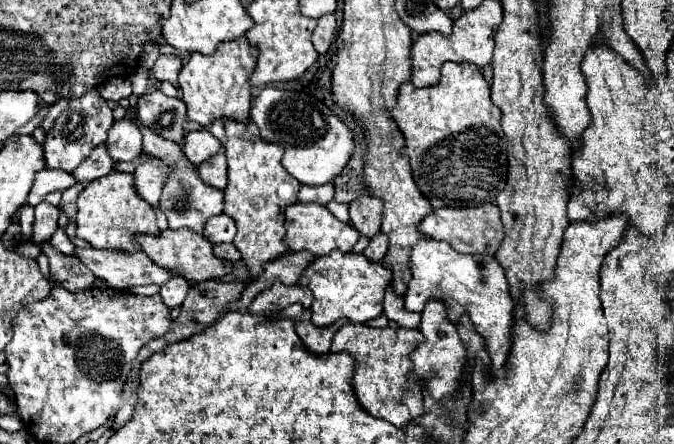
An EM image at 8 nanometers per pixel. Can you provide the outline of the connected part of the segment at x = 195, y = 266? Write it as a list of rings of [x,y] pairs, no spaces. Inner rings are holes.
[[[165,229],[159,235],[137,235],[141,241],[141,249],[161,267],[177,271],[181,277],[187,277],[191,283],[217,279],[231,271],[231,261],[219,259],[213,255],[213,245],[199,233],[191,229]]]

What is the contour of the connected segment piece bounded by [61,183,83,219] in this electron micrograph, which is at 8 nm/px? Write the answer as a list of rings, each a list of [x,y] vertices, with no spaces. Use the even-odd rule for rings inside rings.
[[[77,183],[77,185],[73,185],[73,187],[69,187],[69,189],[65,189],[65,191],[61,193],[61,207],[63,207],[63,211],[65,211],[65,215],[67,215],[69,219],[73,219],[75,199],[77,199],[77,195],[79,195],[81,189],[83,189],[83,185]]]

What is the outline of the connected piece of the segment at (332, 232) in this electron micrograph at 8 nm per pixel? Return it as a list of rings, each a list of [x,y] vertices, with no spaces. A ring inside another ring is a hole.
[[[293,203],[285,209],[285,245],[289,251],[309,251],[315,257],[327,255],[333,249],[341,249],[345,253],[349,253],[353,249],[353,245],[359,239],[359,233],[355,231],[353,225],[341,223],[325,205],[317,205],[317,203]]]

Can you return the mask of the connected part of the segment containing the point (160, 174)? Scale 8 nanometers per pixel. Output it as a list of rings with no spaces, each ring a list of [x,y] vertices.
[[[149,157],[143,165],[139,165],[135,169],[135,189],[143,195],[143,199],[147,199],[147,203],[151,203],[153,207],[157,205],[161,191],[167,183],[169,177],[169,165],[163,159],[157,157]]]

